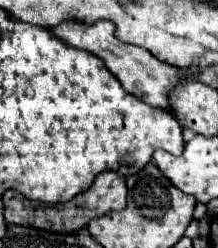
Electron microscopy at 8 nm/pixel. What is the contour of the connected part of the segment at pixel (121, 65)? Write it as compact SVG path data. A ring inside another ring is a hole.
M66 20L60 22L58 26L50 28L54 34L58 34L58 38L74 48L82 48L86 52L92 52L94 56L102 58L106 62L106 66L110 68L110 72L114 72L114 76L120 80L120 84L124 86L124 90L136 94L138 98L142 98L146 104L156 106L156 108L164 108L170 110L168 106L168 90L180 80L182 72L178 72L176 66L160 62L156 56L152 56L146 48L134 46L134 44L124 44L116 38L116 26L110 20L100 20L94 24L86 24L80 20Z

